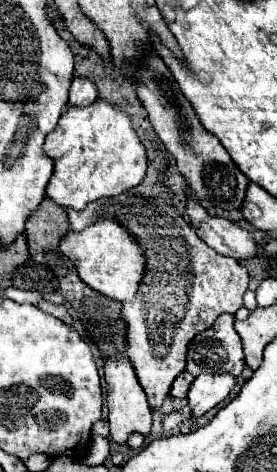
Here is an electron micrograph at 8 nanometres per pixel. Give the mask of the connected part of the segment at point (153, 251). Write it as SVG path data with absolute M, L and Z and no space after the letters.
M123 193L111 199L99 199L91 203L85 211L73 211L67 209L67 219L73 231L83 231L97 219L115 219L119 221L125 229L133 233L133 237L145 247L147 255L147 275L143 277L143 283L139 285L137 297L133 301L123 303L123 315L127 321L127 355L131 359L131 365L135 369L135 375L139 379L139 385L143 387L151 411L157 411L165 397L169 395L171 383L175 377L185 369L185 357L187 357L187 345L189 341L207 331L215 319L223 313L235 315L237 309L243 305L243 295L247 291L249 275L247 269L241 267L235 259L219 255L211 247L207 247L193 231L193 227L165 201L159 199L145 199L145 197L135 197L131 193Z

